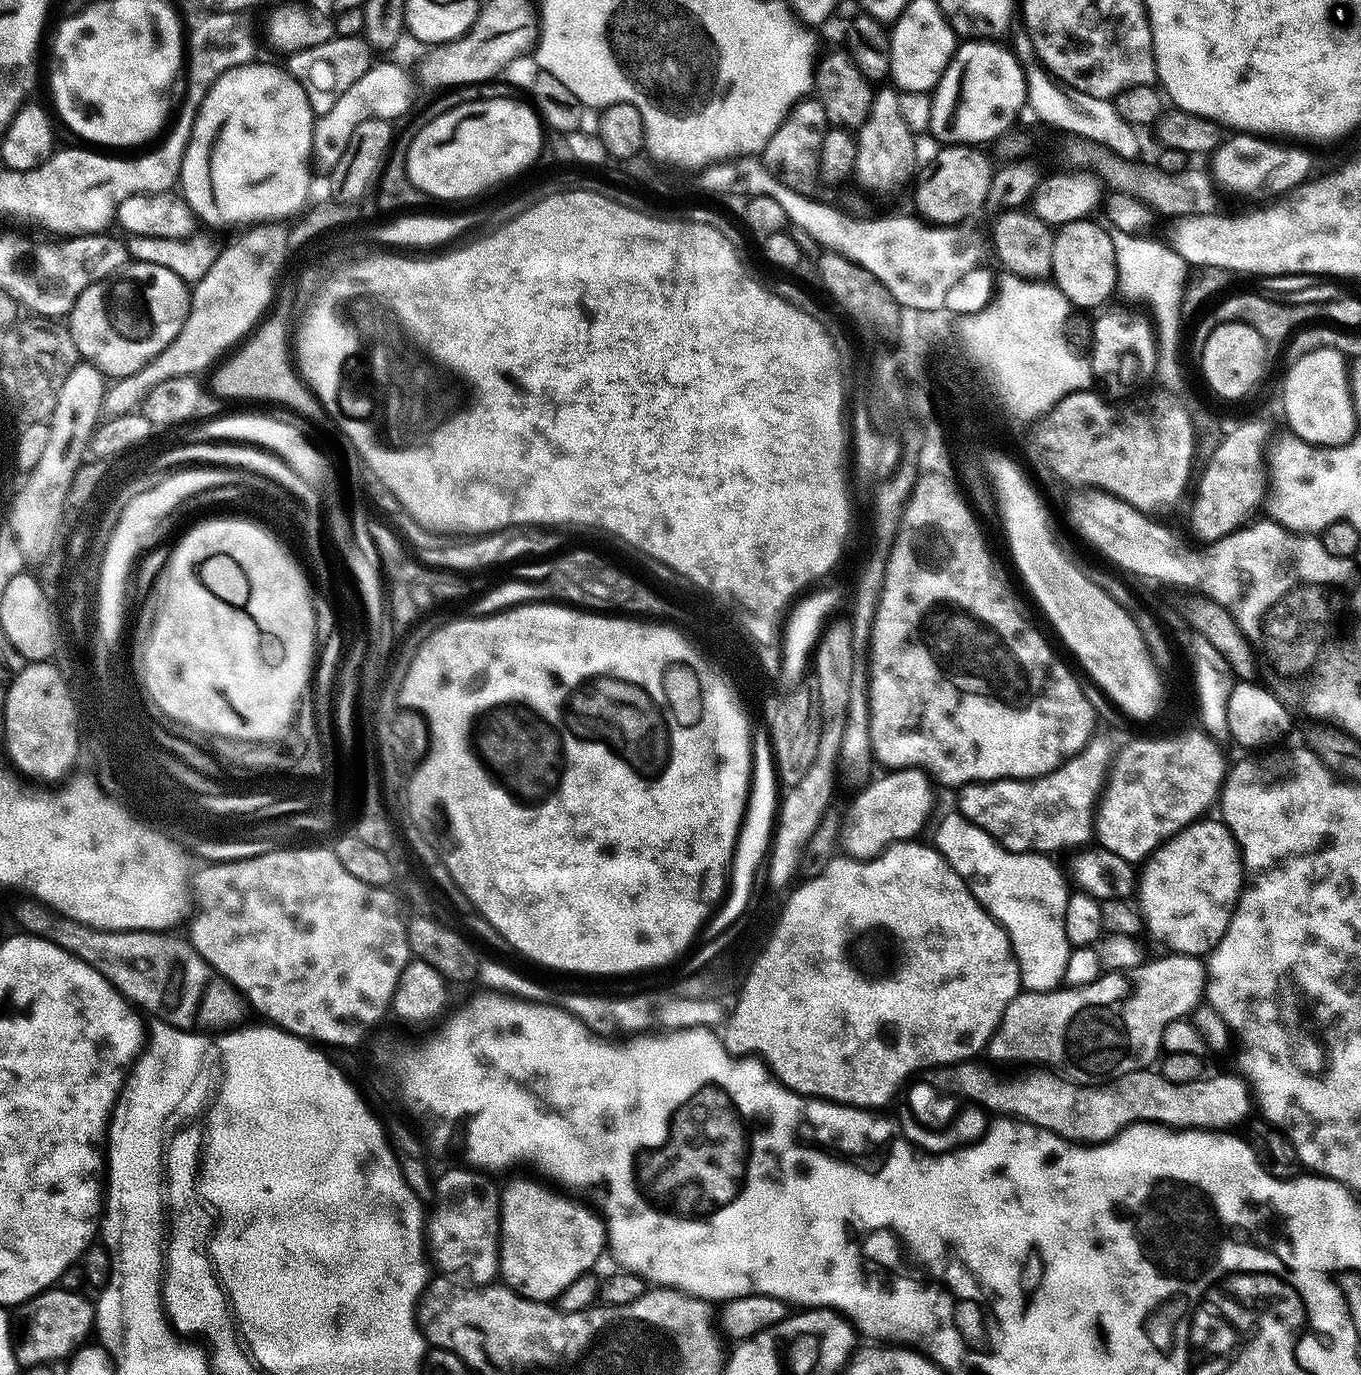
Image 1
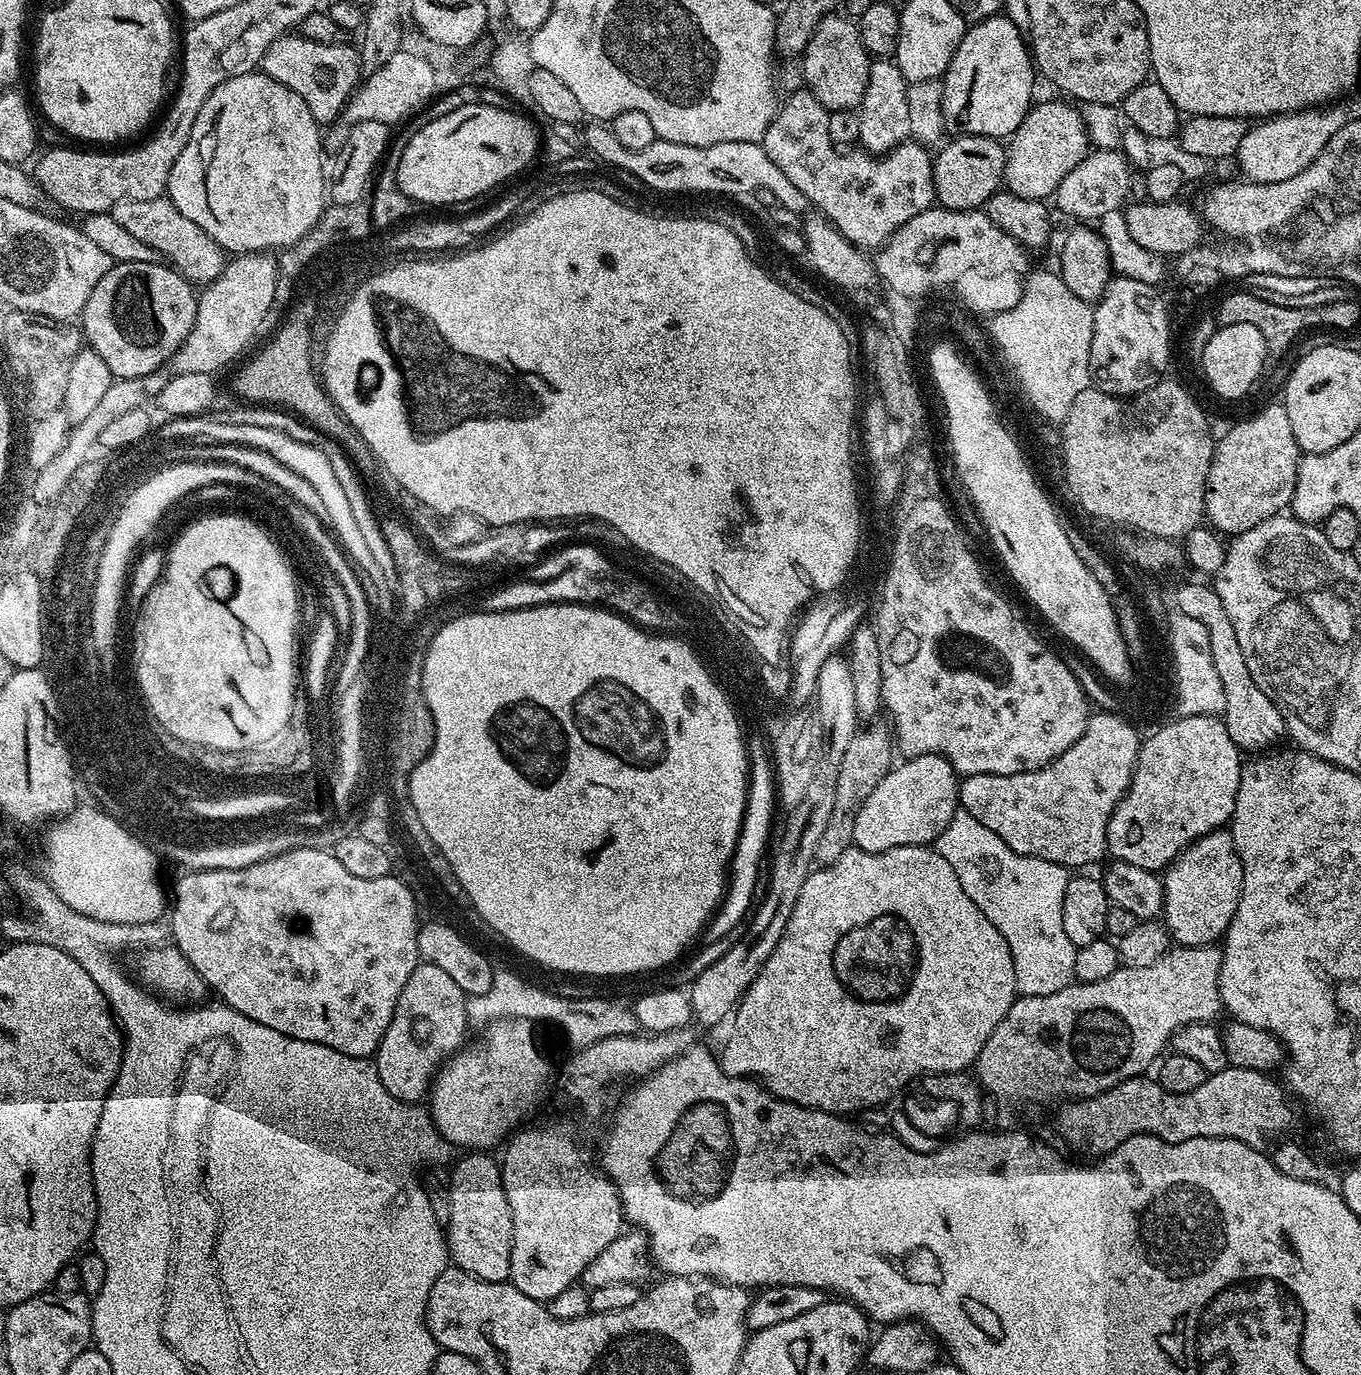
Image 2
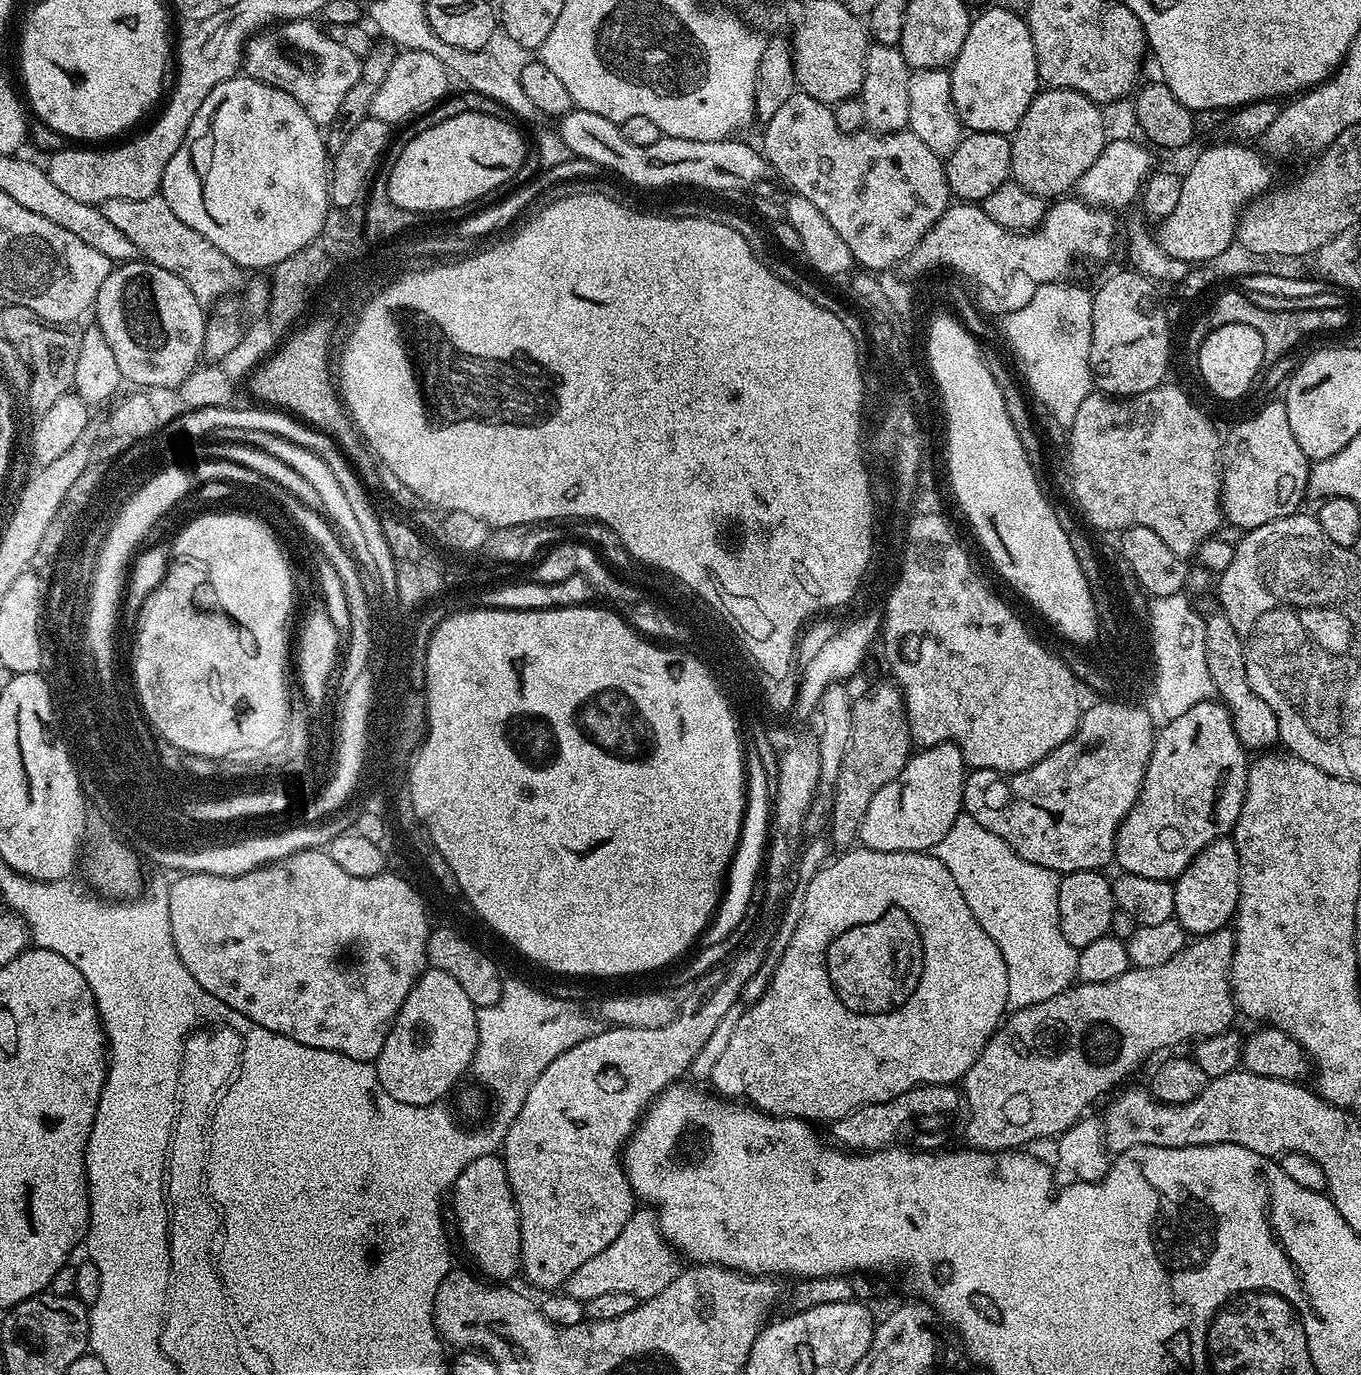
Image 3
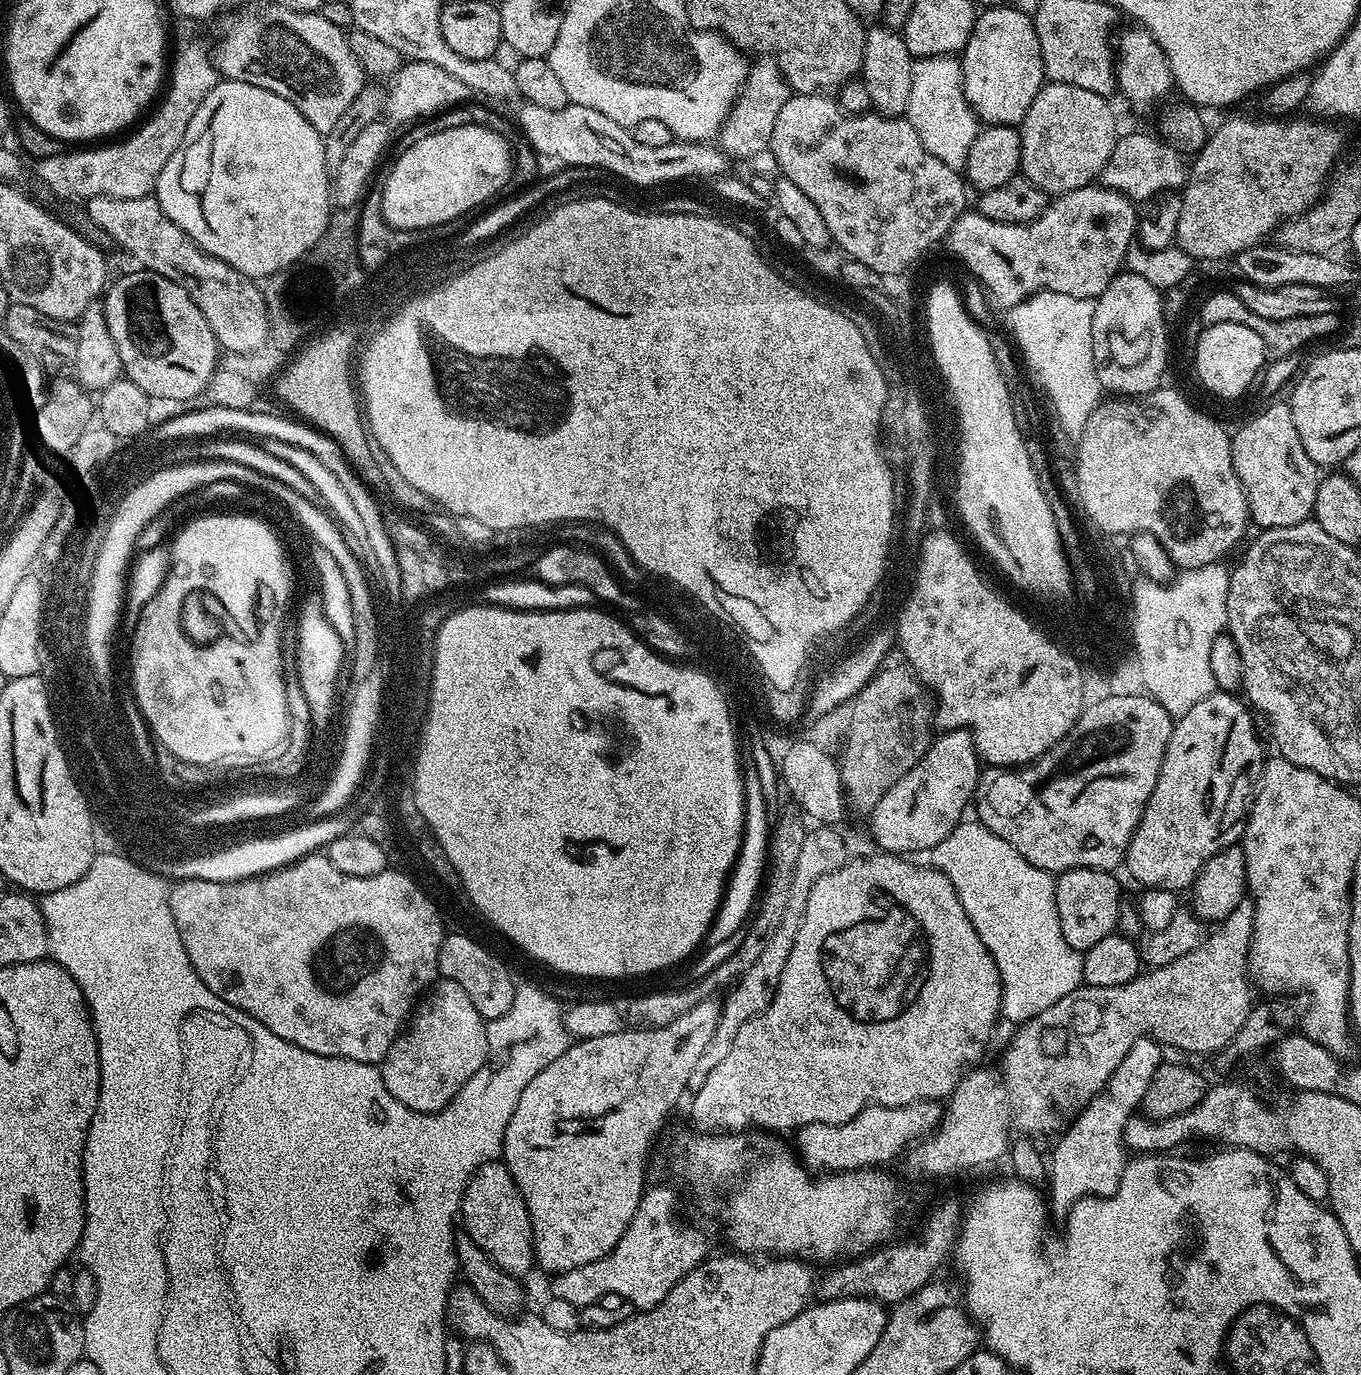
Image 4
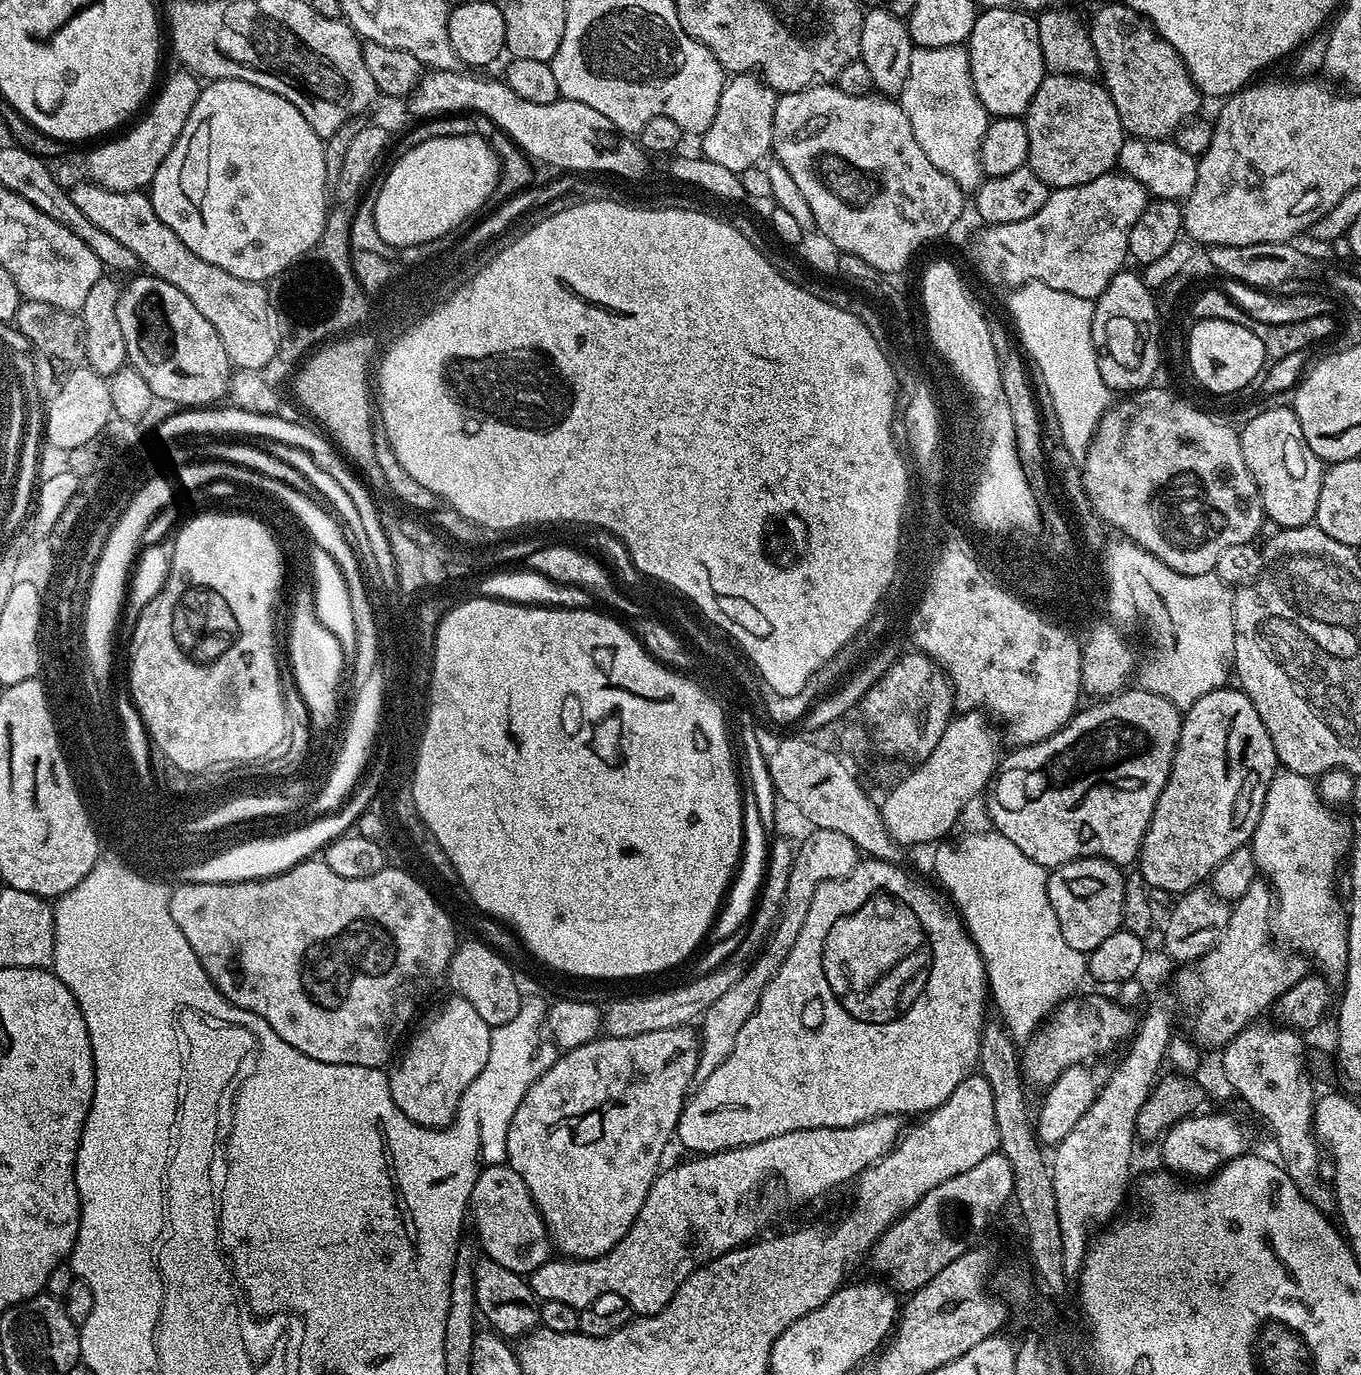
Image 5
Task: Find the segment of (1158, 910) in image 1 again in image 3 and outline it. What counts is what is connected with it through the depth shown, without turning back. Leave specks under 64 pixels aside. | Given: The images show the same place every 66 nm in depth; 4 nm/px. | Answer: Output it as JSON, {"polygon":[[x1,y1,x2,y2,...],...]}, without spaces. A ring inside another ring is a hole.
{"polygon":[[1231,838,1216,840,1210,846,1206,846,1192,859,1190,866,1177,880,1174,881,1174,910,1175,919,1184,927,1185,933,1199,938,1210,934,1219,928,1229,927,1230,921,1236,915,1238,898,1240,897,1240,863,1238,862,1238,850,1236,842]]}

